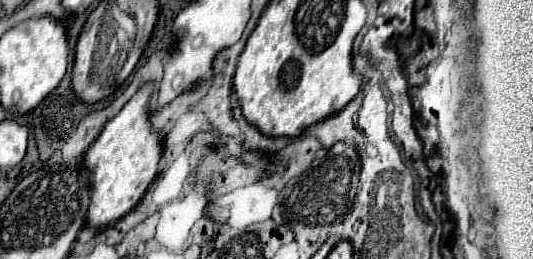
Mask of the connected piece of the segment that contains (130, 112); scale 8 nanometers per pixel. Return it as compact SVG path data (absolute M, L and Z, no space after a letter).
M152 81L142 85L122 107L122 111L104 125L92 147L86 151L86 167L92 173L92 195L88 207L88 223L92 227L108 227L134 209L158 173L158 163L162 157L162 135L152 129L148 119L152 91Z

